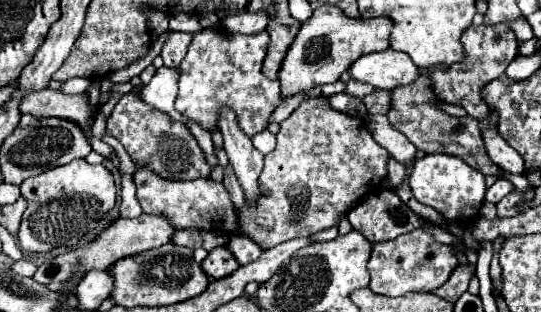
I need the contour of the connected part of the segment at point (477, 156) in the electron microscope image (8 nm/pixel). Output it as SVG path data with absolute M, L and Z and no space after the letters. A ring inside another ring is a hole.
M421 71L419 79L407 87L397 87L391 97L391 111L387 113L391 125L401 131L417 149L425 153L447 153L463 159L469 167L477 169L483 175L501 177L501 169L489 159L483 147L483 139L477 129L477 119L473 117L447 117L439 107L435 107L435 93L431 91L431 81Z

